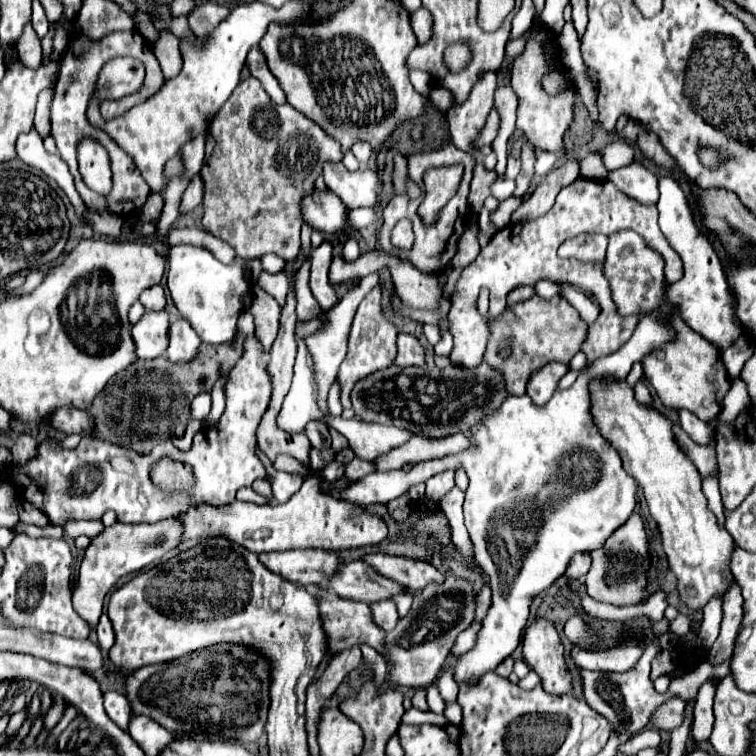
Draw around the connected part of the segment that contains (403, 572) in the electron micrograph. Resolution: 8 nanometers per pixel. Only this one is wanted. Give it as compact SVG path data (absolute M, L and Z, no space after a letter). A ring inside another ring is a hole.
M368 553L362 557L362 561L368 567L374 567L374 571L378 571L380 575L394 579L396 583L402 583L412 591L420 591L430 581L442 583L442 573L428 561L396 557L386 553Z

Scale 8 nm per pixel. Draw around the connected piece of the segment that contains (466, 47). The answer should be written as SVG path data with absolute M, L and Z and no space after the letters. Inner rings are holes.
M470 41L454 43L444 51L444 65L448 67L450 73L464 71L472 61L472 51L470 51Z

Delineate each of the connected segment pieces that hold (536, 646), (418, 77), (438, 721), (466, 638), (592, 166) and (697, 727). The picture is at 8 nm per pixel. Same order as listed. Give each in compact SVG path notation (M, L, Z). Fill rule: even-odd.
M536 617L522 637L522 657L532 671L538 673L542 685L550 693L570 693L570 673L564 663L564 649L554 623Z
M410 69L410 81L412 81L414 89L420 95L430 95L430 91L432 91L432 79L430 79L428 73L418 71L418 69Z
M412 707L408 711L405 711L401 719L401 724L421 725L424 723L444 726L450 723L450 721L444 715L435 714L431 710L427 712L422 712L414 707Z
M474 621L466 631L462 631L456 639L456 645L452 647L452 655L462 655L466 651L470 651L470 647L474 645L474 639L478 637L478 631L480 631L480 621Z
M600 152L591 153L580 162L581 176L588 176L596 180L604 180L607 178L608 170L604 166Z
M708 681L698 691L698 699L696 699L696 707L694 707L694 723L692 723L692 737L698 743L708 741L708 737L712 733L712 725L714 725L714 713L712 713L714 691L716 689Z

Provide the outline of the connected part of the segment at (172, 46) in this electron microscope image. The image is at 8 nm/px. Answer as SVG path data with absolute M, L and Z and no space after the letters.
M162 31L158 35L158 39L154 41L154 55L162 67L162 75L166 79L178 75L180 67L182 67L182 59L180 59L180 51L178 51L178 37L174 37L168 31Z

